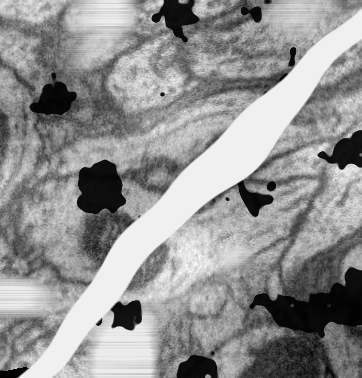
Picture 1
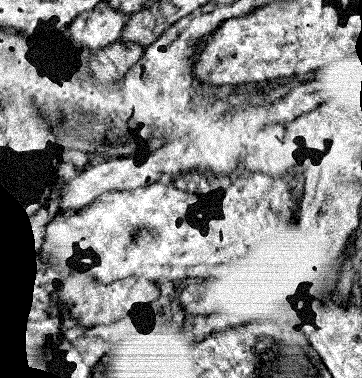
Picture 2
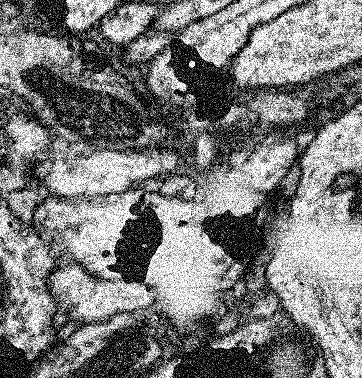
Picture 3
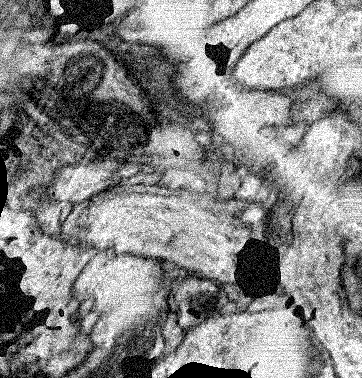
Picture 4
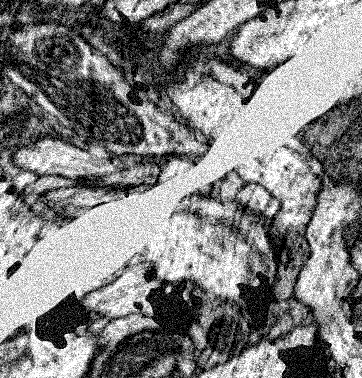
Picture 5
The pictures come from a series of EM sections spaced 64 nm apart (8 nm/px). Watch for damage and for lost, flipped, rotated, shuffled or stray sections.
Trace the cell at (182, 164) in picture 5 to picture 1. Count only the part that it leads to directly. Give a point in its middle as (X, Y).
(162, 177)

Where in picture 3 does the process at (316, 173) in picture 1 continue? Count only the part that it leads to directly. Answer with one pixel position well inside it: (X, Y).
(263, 171)

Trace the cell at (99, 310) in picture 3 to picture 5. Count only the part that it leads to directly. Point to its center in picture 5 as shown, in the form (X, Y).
(133, 293)

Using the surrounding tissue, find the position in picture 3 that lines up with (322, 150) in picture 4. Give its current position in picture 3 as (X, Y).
(339, 151)

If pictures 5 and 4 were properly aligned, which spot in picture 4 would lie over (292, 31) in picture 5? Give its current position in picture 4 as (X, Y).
(292, 49)

